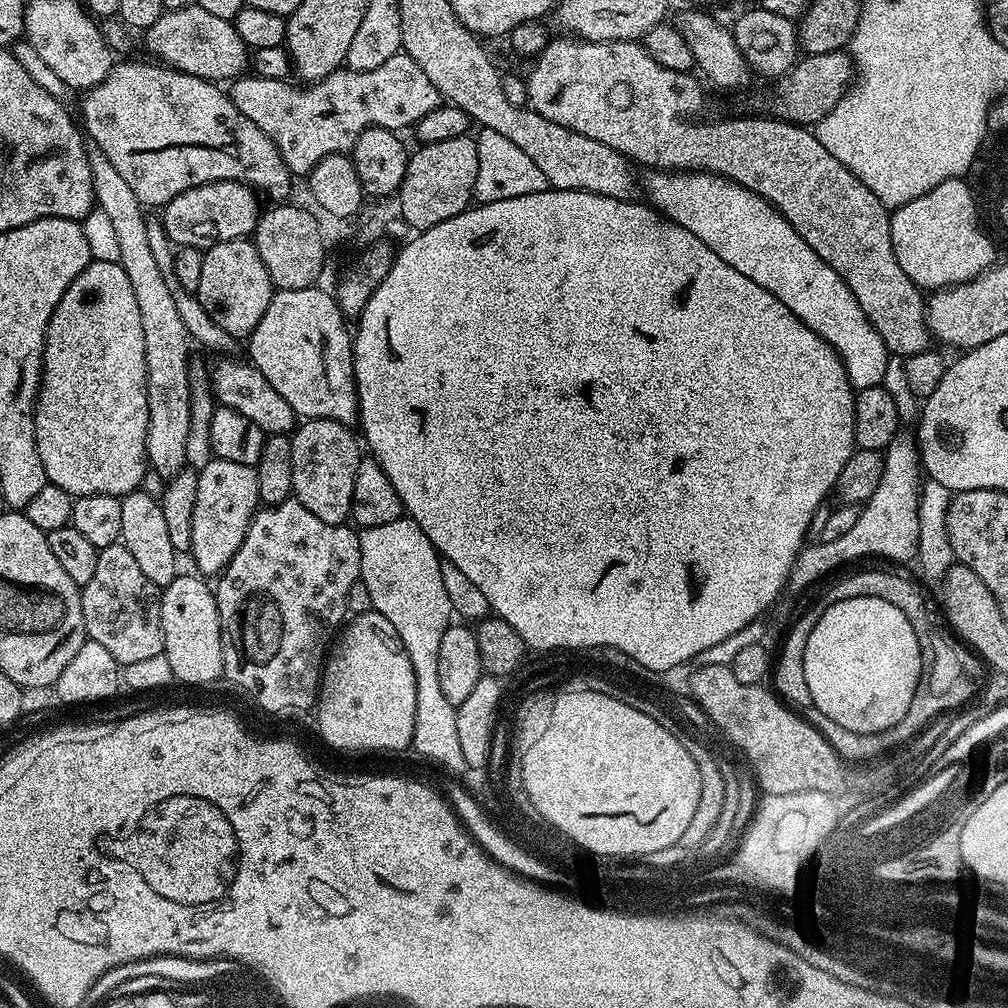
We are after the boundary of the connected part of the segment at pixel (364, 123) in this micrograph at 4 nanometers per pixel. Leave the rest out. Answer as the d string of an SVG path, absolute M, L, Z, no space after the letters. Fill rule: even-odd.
M403 50L396 52L375 70L356 72L341 66L325 80L305 83L295 88L288 80L262 78L244 74L231 81L230 95L234 106L278 146L282 160L293 177L304 178L327 156L351 153L358 138L368 128L411 129L430 110L439 108L442 97Z

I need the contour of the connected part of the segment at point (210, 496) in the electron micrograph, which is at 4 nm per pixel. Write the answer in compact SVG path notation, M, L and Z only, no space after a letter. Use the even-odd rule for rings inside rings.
M213 458L204 469L198 472L198 494L194 494L194 538L190 559L196 563L195 571L201 577L209 578L208 576L212 575L215 577L223 572L230 558L234 558L234 554L242 546L246 538L246 530L260 507L258 474L253 465Z

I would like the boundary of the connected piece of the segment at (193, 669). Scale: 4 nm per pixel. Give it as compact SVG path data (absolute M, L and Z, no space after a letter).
M177 574L160 593L164 657L170 662L173 681L184 684L212 684L224 676L222 634L216 593L199 575Z

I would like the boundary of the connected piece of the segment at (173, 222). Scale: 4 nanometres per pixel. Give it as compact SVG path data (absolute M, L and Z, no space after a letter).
M229 180L194 186L163 205L166 234L176 246L201 250L213 248L218 242L251 237L262 211L262 204L256 199L257 193L248 185Z

